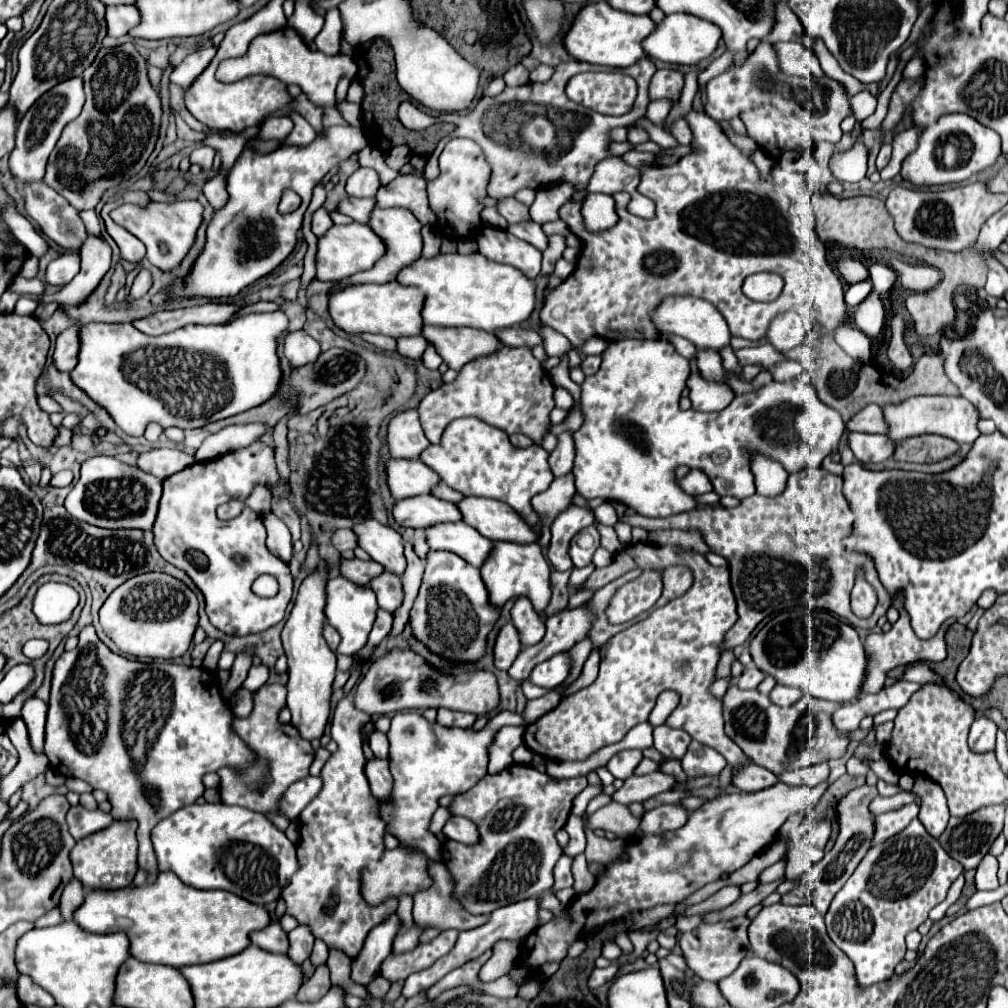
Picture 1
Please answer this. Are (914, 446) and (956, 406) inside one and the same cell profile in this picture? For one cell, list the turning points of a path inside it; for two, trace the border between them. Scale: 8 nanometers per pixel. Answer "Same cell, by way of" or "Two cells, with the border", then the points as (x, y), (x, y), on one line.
Two cells, with the border (896, 442), (919, 435), (937, 434), (942, 435), (943, 437), (948, 437), (949, 439), (953, 439), (953, 441), (956, 441), (960, 445)

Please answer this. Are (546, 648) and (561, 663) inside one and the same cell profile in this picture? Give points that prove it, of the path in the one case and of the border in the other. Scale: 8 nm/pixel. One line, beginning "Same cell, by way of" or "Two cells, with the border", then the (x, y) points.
Two cells, with the border (528, 680), (530, 672), (539, 663), (550, 659), (557, 653), (569, 652)

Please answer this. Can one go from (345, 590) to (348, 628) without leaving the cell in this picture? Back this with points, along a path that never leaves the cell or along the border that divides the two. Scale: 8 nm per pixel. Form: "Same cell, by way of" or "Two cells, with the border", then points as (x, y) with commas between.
Same cell, by way of (344, 609)

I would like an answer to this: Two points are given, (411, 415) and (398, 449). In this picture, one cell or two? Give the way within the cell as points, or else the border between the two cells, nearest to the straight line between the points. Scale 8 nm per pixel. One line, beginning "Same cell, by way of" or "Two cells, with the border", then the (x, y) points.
Same cell, by way of (402, 432)

